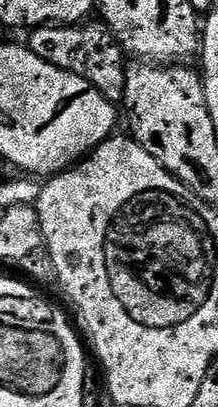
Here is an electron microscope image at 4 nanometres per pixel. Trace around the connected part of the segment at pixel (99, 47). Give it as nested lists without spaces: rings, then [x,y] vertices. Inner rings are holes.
[[[89,18],[76,24],[46,24],[32,29],[28,36],[27,47],[39,54],[39,58],[79,78],[87,78],[87,82],[91,82],[91,86],[95,86],[95,90],[103,93],[113,105],[124,101],[127,56],[104,20]]]

